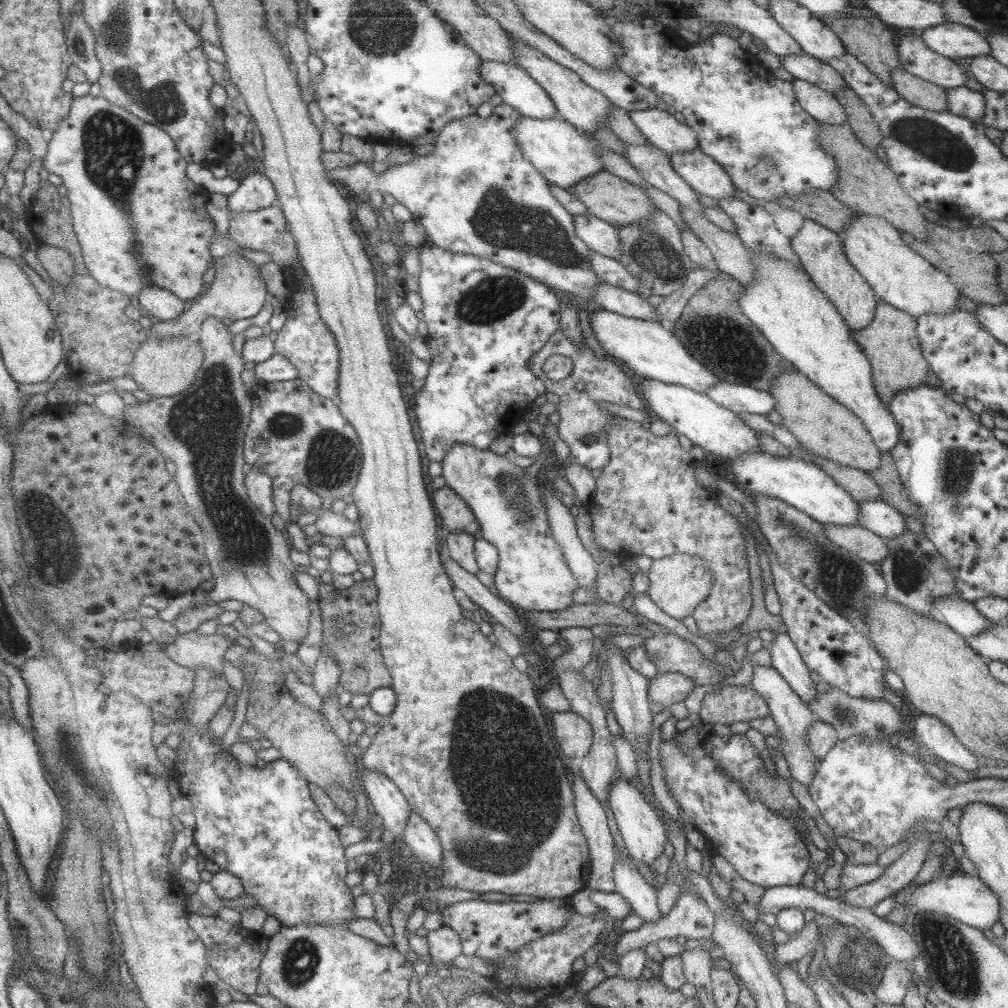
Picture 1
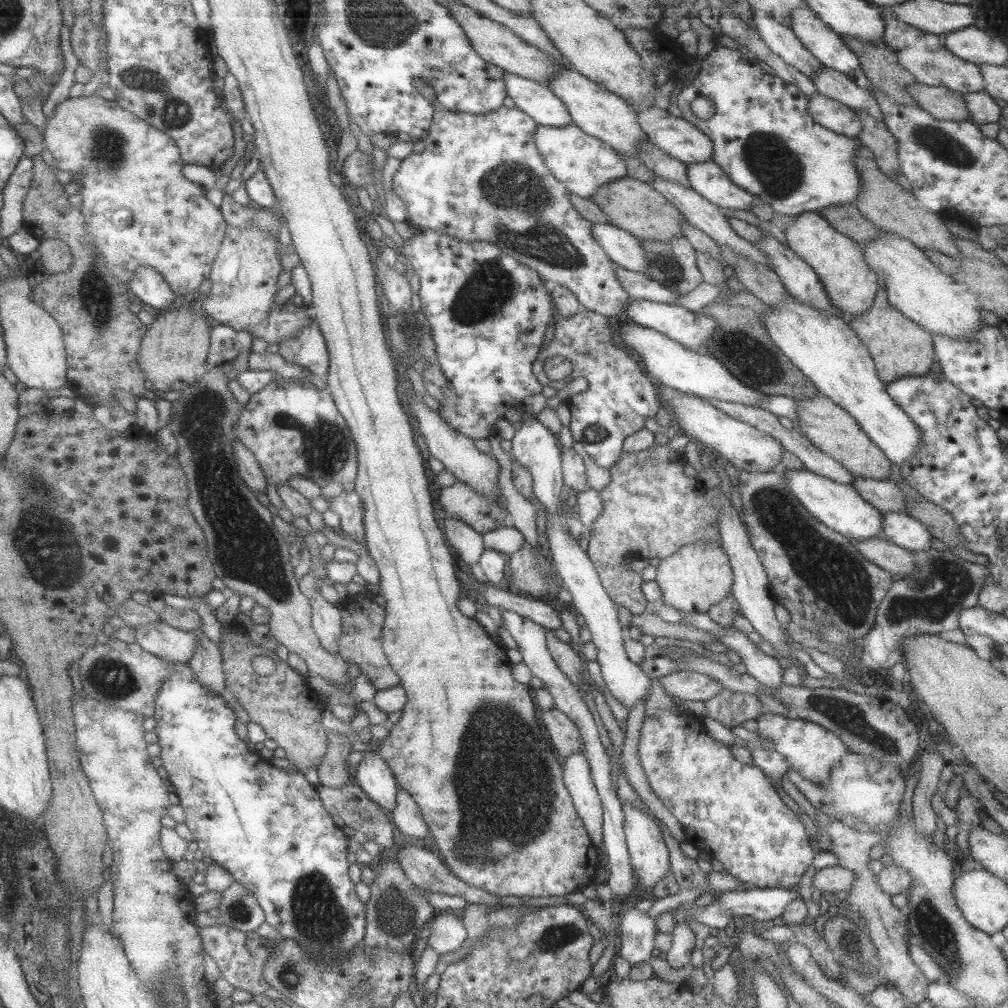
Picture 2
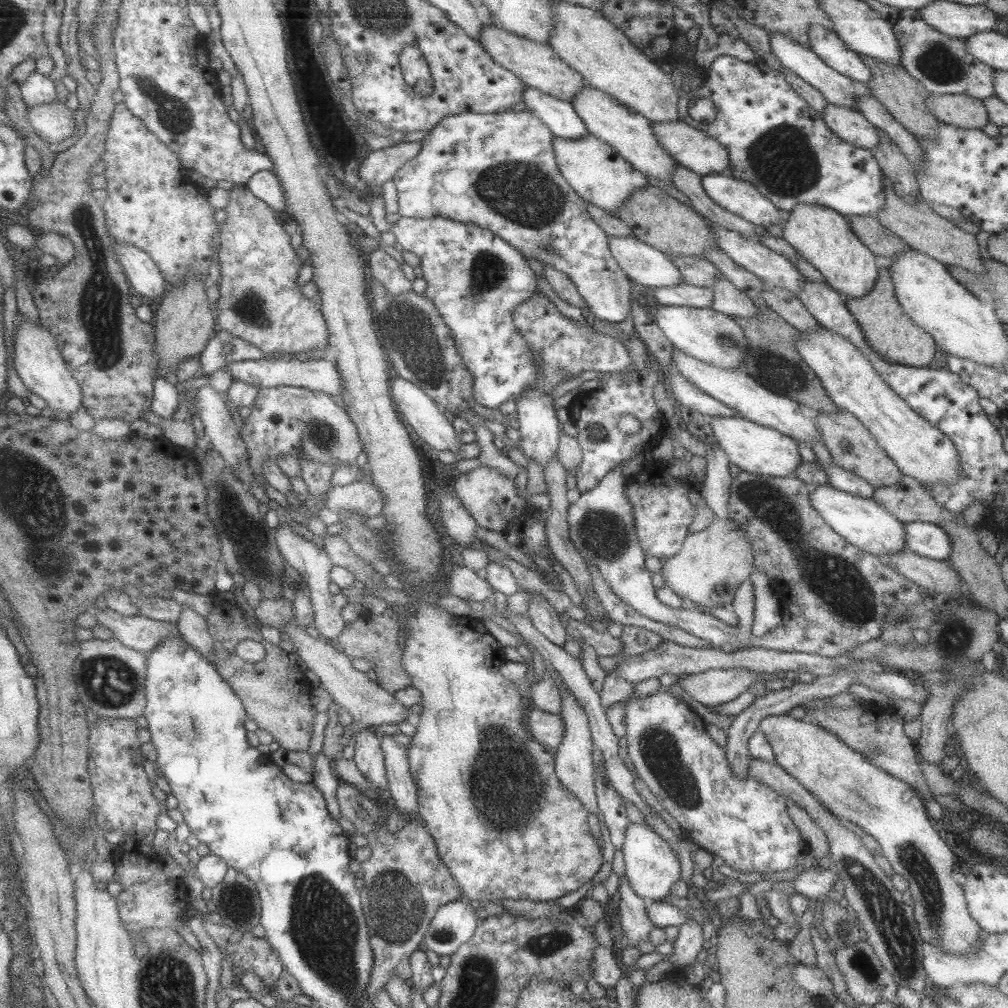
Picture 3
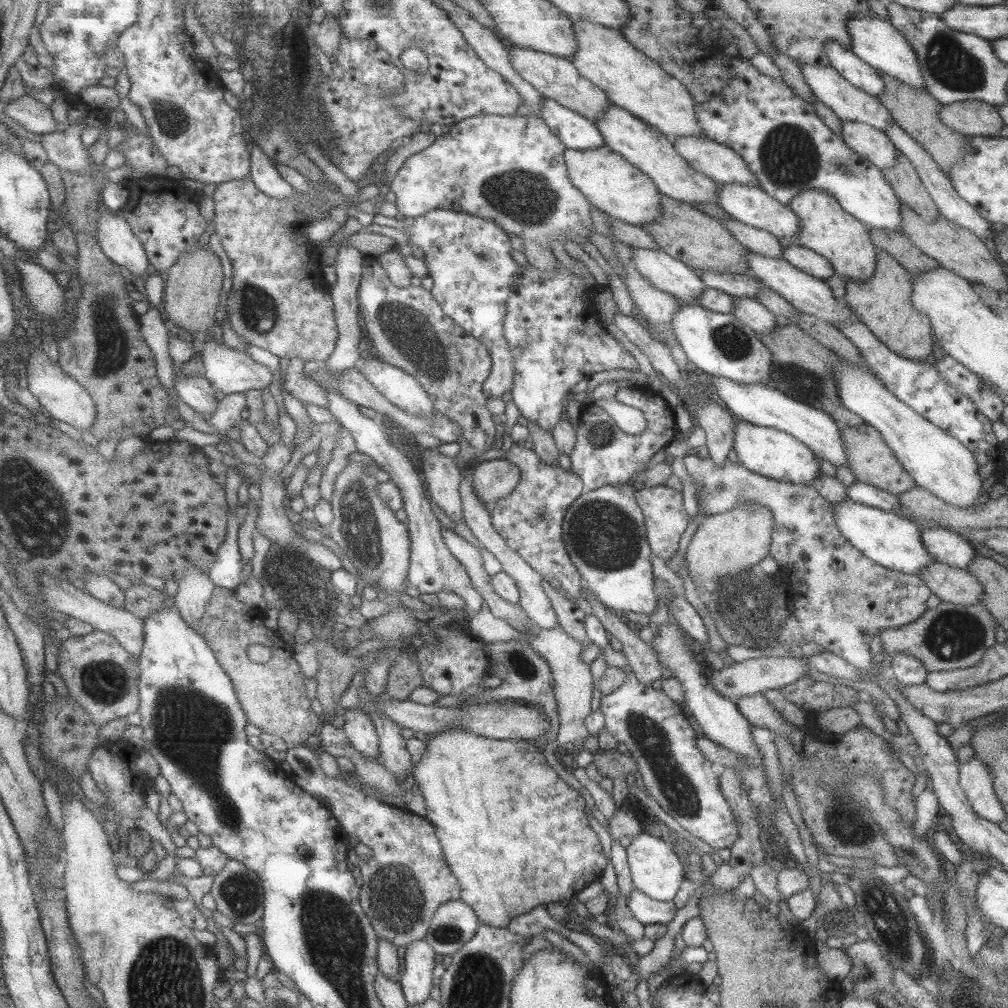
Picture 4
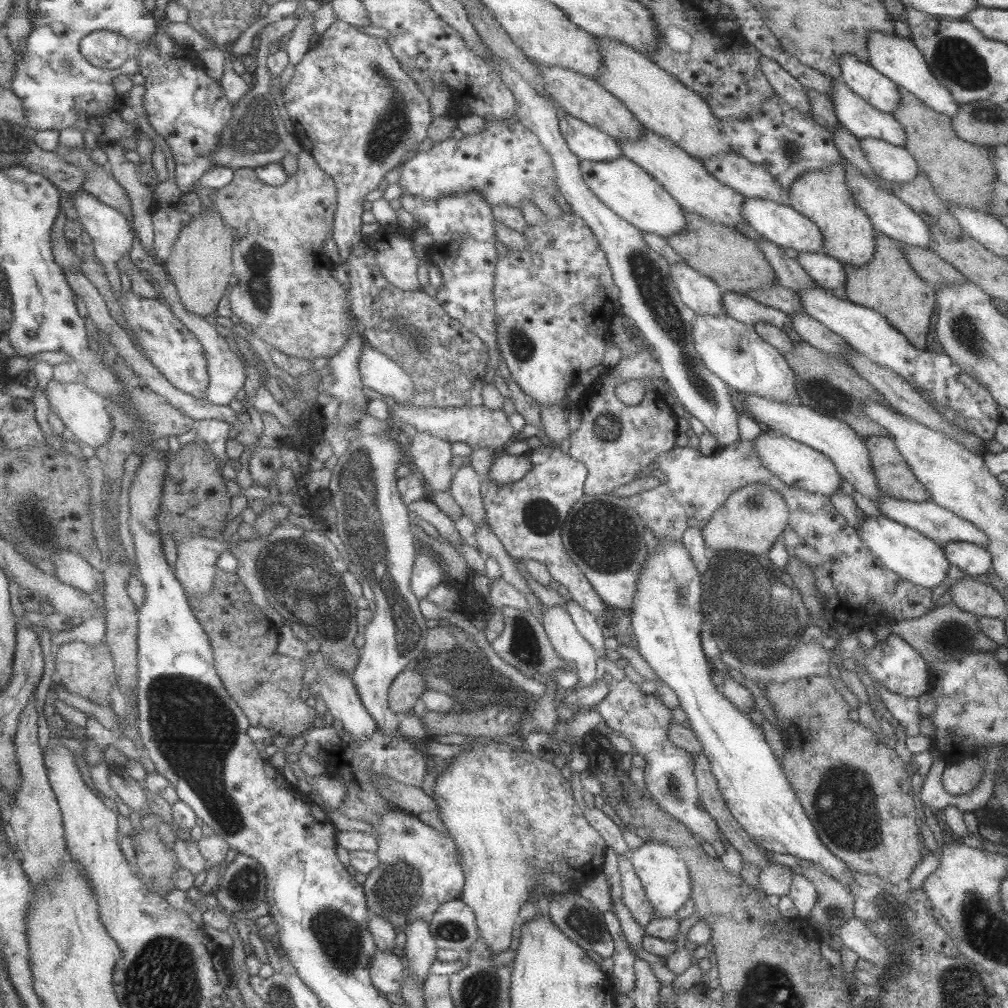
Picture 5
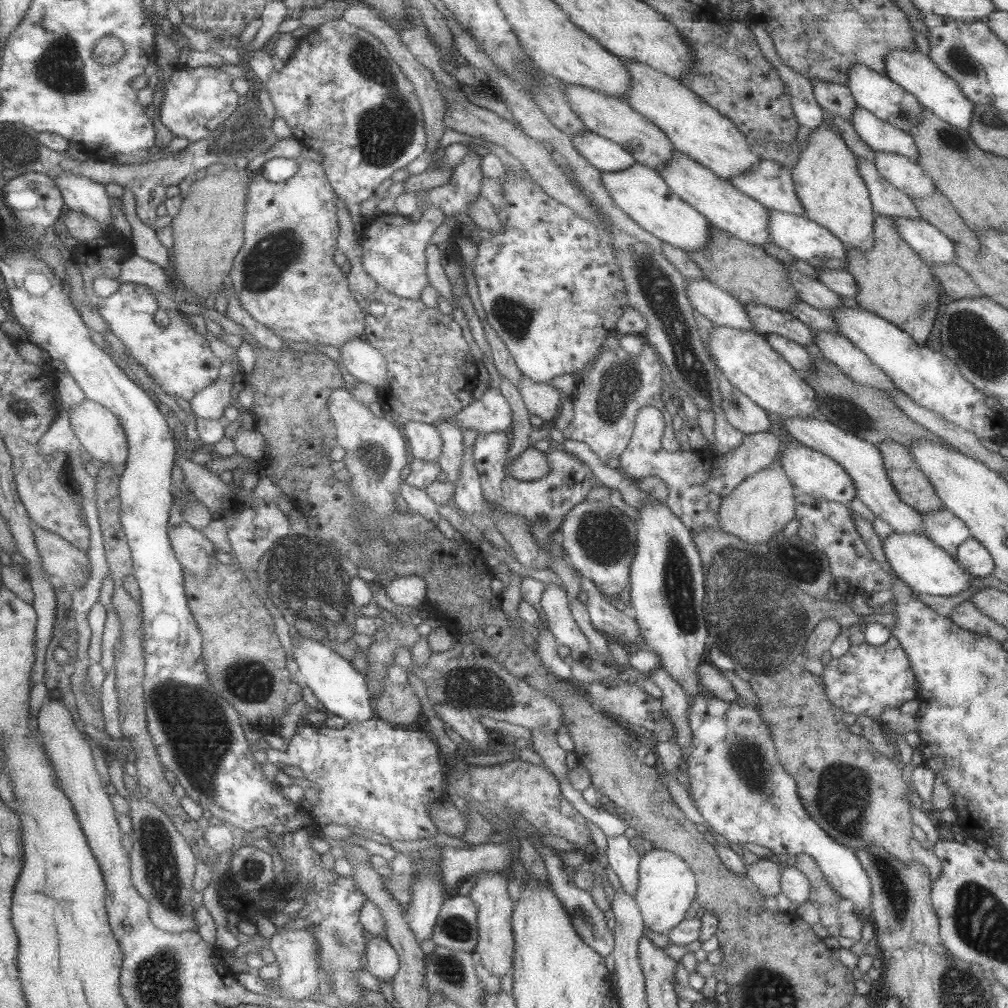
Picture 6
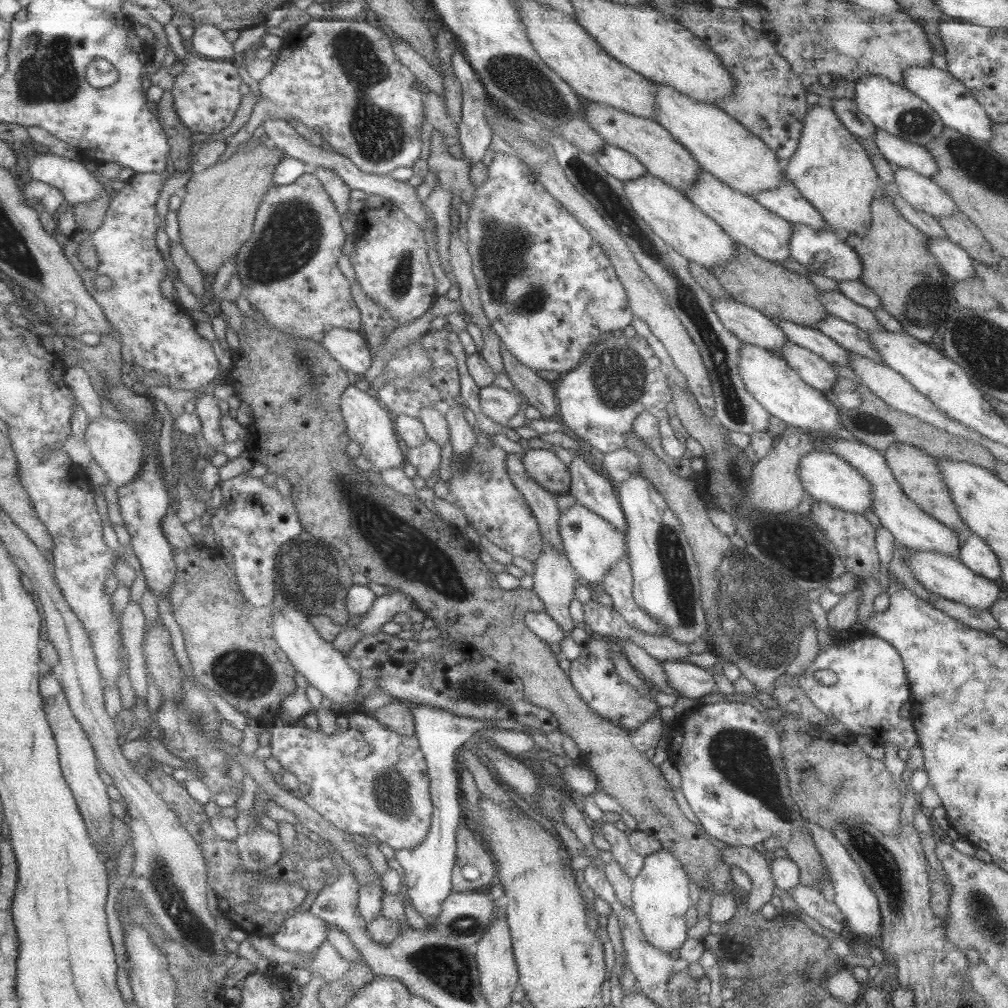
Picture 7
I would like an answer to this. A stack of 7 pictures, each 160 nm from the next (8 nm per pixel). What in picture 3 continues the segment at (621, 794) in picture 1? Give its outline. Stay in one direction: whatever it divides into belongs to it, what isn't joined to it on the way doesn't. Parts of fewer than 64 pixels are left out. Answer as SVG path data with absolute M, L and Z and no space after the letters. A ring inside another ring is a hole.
M629 823L625 829L621 848L624 860L624 875L633 892L646 901L661 900L669 894L671 885L679 879L679 861L670 846L647 825Z

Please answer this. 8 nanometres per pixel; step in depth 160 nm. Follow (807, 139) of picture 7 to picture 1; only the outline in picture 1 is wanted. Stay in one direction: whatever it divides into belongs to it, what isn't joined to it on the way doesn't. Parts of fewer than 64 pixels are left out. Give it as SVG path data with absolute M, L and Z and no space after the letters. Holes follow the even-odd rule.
M805 218L797 234L790 238L790 245L799 259L802 270L809 275L817 290L828 298L849 330L861 330L874 317L878 298L865 279L845 258L841 239L835 231Z

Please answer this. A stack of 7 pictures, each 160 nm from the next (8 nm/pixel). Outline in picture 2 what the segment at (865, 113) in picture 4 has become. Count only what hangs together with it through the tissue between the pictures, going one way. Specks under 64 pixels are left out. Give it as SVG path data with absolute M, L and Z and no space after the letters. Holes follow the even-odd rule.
M754 11L752 15L751 26L756 29L768 50L783 59L783 62L793 66L807 78L813 78L823 68L823 65L805 50L789 27L779 24L763 11Z

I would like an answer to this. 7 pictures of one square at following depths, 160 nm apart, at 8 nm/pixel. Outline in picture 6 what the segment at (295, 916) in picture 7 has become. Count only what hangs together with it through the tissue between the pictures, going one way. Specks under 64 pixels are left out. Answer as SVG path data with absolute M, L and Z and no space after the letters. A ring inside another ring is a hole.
M303 928L295 931L283 931L283 933L280 930L280 933L272 935L268 942L275 957L274 963L281 972L275 980L276 989L265 988L265 986L255 988L259 980L247 980L245 982L247 974L233 974L235 981L239 982L241 986L245 986L247 991L249 990L248 992L257 992L257 994L271 995L287 1000L308 1000L313 997L313 993L317 995L320 976L316 964L316 956L314 955L316 953L316 942L313 940L310 929Z

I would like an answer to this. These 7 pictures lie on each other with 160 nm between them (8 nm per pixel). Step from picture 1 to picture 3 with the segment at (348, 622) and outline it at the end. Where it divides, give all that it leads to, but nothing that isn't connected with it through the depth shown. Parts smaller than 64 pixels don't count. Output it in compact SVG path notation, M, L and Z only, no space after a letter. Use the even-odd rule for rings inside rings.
M394 608L385 609L381 614L363 611L357 618L347 623L335 639L329 640L329 644L350 660L353 658L368 660L376 674L376 683L383 690L394 693L396 690L410 686L410 678L405 674L400 659L403 648L399 648L397 642L397 634L401 626L402 615Z

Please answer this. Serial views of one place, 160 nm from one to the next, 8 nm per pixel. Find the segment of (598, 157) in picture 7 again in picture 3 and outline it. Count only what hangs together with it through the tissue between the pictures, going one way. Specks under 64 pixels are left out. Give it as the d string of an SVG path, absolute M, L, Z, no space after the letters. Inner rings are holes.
M535 88L523 90L525 110L536 116L552 132L552 136L577 140L587 129L569 101L544 94Z

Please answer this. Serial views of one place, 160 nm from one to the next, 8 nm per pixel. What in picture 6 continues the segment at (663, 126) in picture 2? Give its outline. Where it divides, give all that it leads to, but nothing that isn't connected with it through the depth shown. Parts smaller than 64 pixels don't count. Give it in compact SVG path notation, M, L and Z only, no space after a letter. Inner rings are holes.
M761 159L744 173L729 177L728 181L767 209L805 216L794 191L790 168L782 163Z

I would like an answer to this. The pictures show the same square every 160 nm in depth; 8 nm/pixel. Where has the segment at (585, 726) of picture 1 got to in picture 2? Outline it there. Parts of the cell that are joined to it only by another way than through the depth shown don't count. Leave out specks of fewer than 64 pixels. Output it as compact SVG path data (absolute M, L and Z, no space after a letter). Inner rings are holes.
M539 710L537 713L553 751L566 758L569 754L582 751L582 740L573 721L560 710Z

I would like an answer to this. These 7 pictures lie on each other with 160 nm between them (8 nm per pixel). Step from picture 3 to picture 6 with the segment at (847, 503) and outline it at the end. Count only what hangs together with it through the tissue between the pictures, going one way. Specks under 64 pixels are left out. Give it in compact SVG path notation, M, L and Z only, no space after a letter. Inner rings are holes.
M889 534L881 542L883 553L891 571L913 592L931 596L953 596L969 589L969 576L945 550L919 534Z

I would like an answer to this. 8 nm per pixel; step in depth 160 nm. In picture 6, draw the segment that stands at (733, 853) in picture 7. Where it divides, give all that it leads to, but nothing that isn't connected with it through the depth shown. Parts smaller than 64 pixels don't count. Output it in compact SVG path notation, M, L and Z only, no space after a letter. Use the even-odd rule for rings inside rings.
M772 856L760 858L749 865L745 875L764 896L775 896L780 892L780 874L783 864Z

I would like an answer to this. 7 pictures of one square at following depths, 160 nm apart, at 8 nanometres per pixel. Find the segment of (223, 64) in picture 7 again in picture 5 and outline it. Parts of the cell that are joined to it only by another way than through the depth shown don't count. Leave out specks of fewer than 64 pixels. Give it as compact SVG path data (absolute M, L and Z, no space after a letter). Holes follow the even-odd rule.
M167 18L161 20L159 32L149 46L107 30L89 34L82 41L82 54L88 62L99 68L117 68L130 59L139 59L142 76L146 78L146 109L150 126L166 141L176 164L176 182L181 194L193 192L195 184L207 170L215 166L207 153L219 147L220 134L229 122L234 105L221 96L221 86L205 72L199 72L197 52L179 42L173 42L167 34Z

